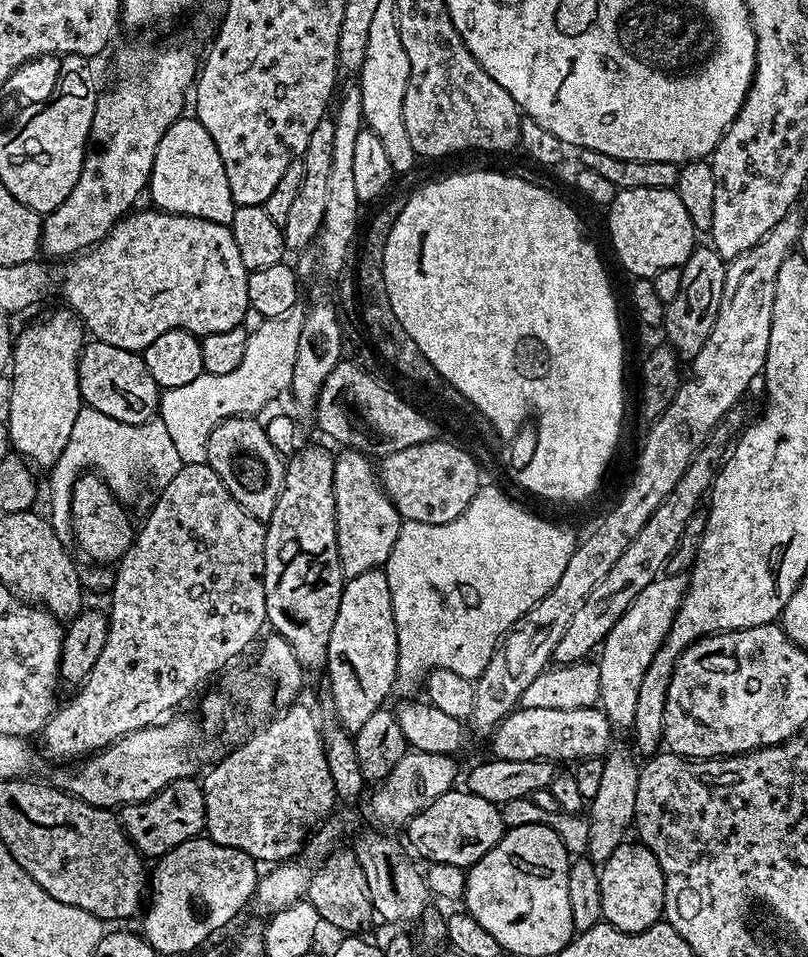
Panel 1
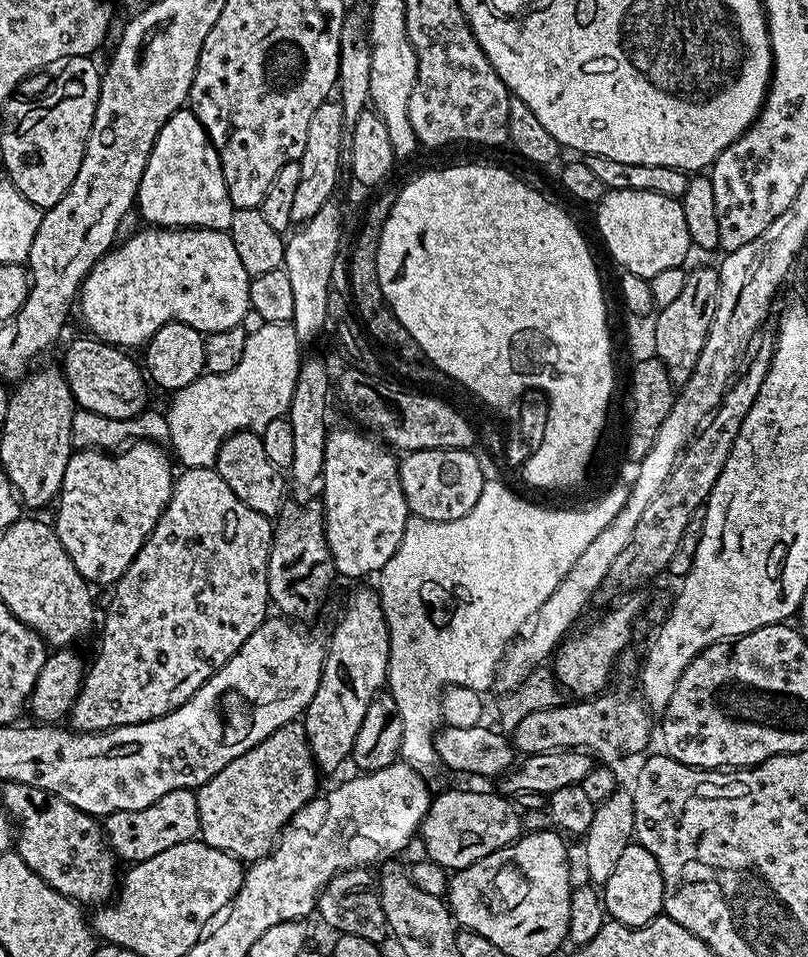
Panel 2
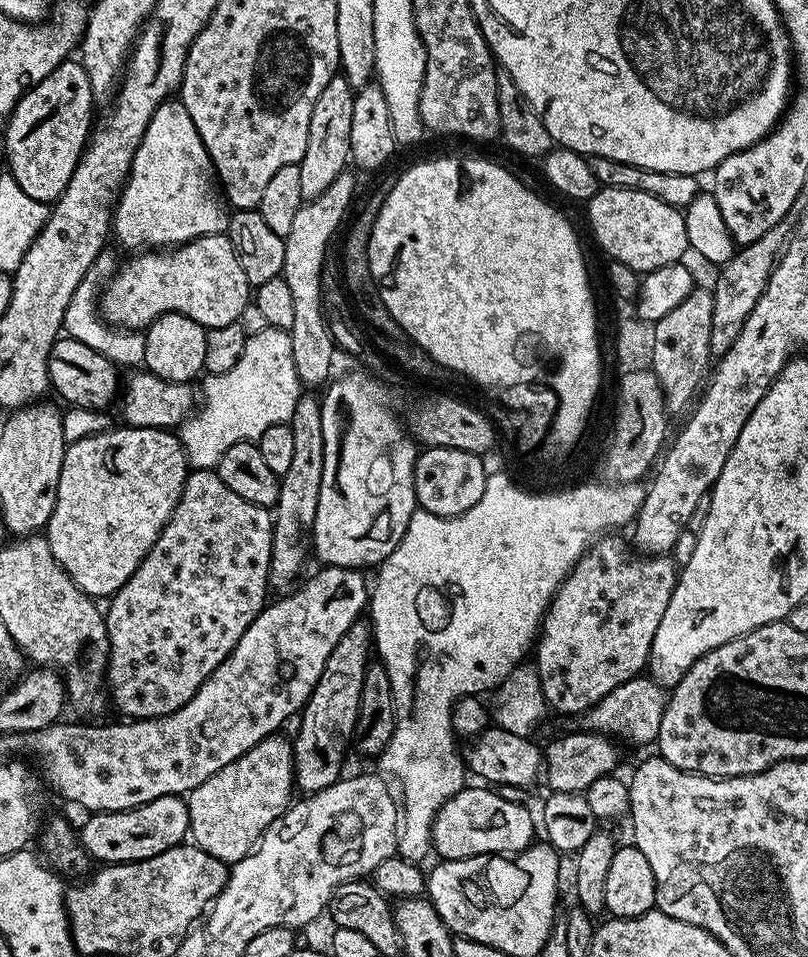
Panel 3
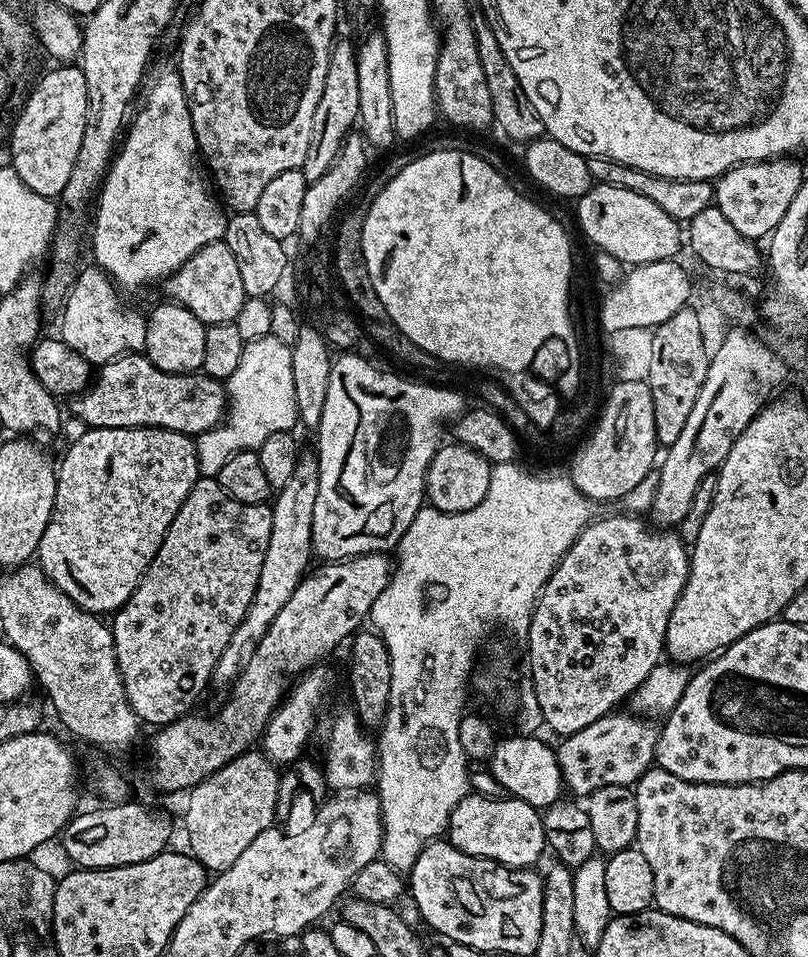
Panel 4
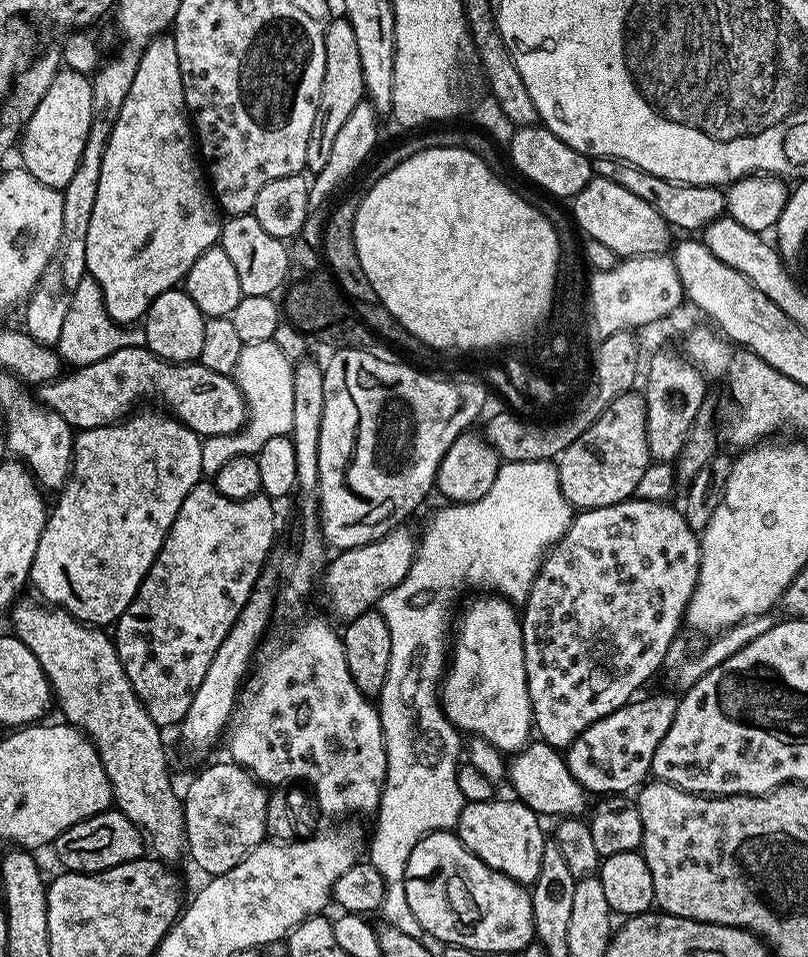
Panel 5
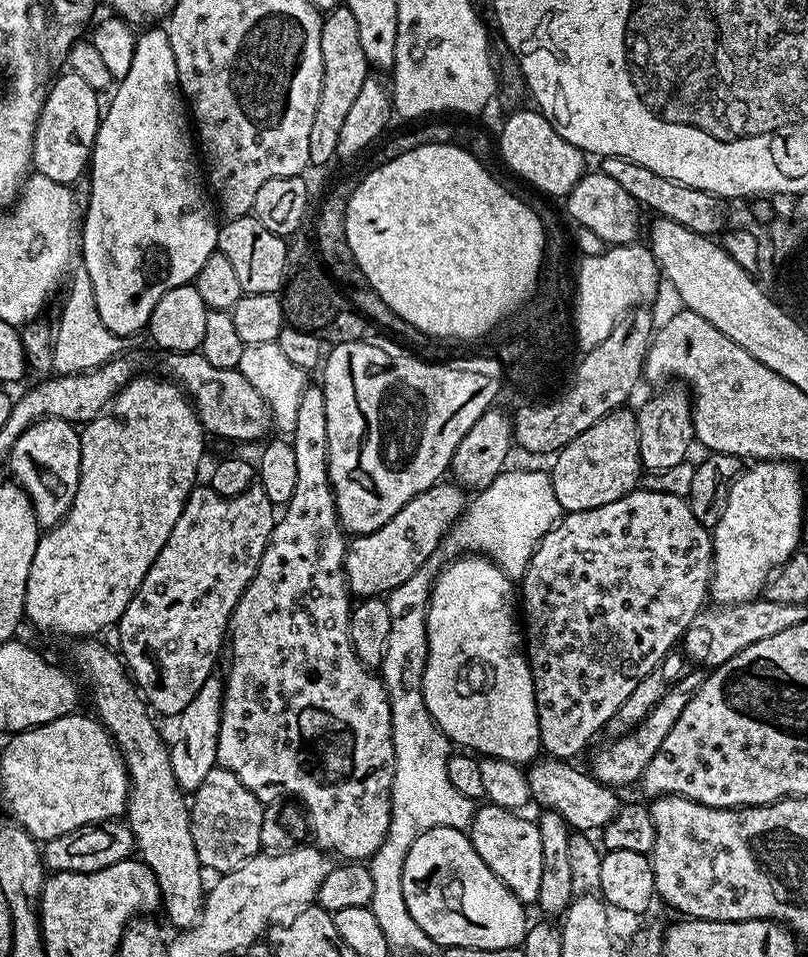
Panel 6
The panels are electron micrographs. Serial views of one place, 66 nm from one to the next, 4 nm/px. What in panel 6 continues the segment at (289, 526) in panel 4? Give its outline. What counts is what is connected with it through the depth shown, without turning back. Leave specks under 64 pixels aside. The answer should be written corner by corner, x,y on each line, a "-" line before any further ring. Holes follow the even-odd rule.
213,674
202,682
202,690
194,694
194,702
186,706
178,717
180,733
176,741
171,741
168,753
170,754
170,770
174,770
174,778
180,791
185,794
194,794
198,786
202,786
202,778
210,774
212,768
217,767
218,730
222,726
222,706
224,705
224,682
219,675

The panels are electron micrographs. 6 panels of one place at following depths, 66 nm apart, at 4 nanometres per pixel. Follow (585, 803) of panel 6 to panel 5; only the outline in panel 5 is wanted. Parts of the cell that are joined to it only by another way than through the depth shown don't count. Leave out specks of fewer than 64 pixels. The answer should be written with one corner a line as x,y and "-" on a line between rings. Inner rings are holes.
529,742
511,757
508,764
507,783
512,783
521,804
534,810
541,818
576,818
584,808
584,787
570,774
568,761
557,749
543,742

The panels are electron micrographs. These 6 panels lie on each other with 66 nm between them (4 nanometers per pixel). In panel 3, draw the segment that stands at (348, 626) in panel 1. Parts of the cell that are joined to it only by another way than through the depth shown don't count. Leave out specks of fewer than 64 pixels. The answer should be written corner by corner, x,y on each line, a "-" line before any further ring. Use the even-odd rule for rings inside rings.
357,622
342,634
338,646
330,654
322,670
318,686
301,709
298,732
293,737
293,764
295,785
303,793
311,794
333,785
341,779
348,736
355,733
357,714
361,704
362,678
374,656
374,637
367,623

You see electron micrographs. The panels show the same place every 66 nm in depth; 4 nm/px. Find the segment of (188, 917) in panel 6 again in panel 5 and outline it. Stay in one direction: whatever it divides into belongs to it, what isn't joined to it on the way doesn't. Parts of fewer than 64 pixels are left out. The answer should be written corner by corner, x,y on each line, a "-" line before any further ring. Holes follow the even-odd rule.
21,598
12,605
10,609
10,615
12,615
11,631
23,644
30,646
30,654
34,654
34,658
38,658
42,670
48,676
48,685
52,687
55,707
60,707
60,712
64,715
61,717
63,717
67,723
73,724
75,728
79,728
80,731
91,740
93,746
96,747
96,753
100,755
102,766
106,770
109,782
112,783
112,794
115,807
122,814
126,814
126,818
130,818
132,822
138,825
140,831
144,833
147,843
150,845
151,855
161,862
173,862
172,860
178,859
180,855
183,857
186,852
186,841
184,839
184,805
182,803
181,793
179,791
176,793
176,788
172,785
172,776
168,773
168,752
164,749
163,738
160,737
162,728
161,725
155,724
150,718
150,714
138,698
138,694
130,682
128,673
124,671
124,662
120,659
119,654
116,653
116,645
113,637
109,635
109,633
107,636
107,634
104,633
107,631
105,631
103,627
85,624
83,620
74,619
74,617
70,613
65,612
63,608
45,606
39,599
31,599
32,600

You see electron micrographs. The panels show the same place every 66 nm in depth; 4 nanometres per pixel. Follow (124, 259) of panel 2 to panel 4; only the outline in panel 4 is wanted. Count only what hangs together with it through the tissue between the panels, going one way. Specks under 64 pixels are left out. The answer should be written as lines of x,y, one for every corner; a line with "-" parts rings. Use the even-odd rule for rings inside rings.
223,240
199,248
178,271
163,281
162,288
168,291
169,301
186,306
186,310
190,310
190,314
194,314
194,318
201,320
205,326
233,323
246,298
238,261

